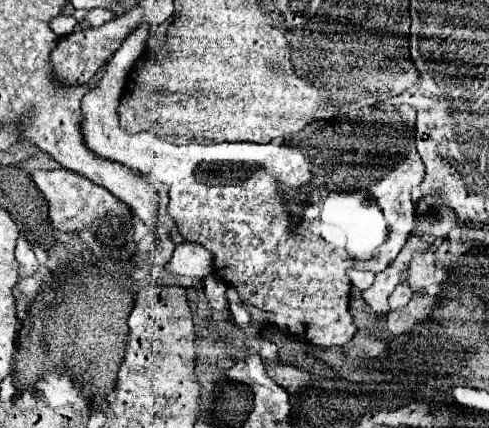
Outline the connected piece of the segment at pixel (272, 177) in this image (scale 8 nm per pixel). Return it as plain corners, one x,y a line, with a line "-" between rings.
138,27
138,31
132,31
126,37
126,41
122,41
114,57
106,63
106,71
98,87
84,95
82,137
86,147
90,147
90,151
102,159
122,163
136,173
154,177
160,183
168,183
170,185
168,211
176,219
184,239
196,241
204,245
208,251
212,251
214,267
222,275
222,279
236,287
242,301
248,301
250,305
270,313
270,321
276,327
280,327
282,331
294,333
312,345
320,345
320,347
346,345
356,333
356,327
348,313
348,293
352,285
346,275
346,269
350,267
368,269
374,265
372,267
374,271
382,271
396,259
406,239
388,237
372,261
354,261
350,255
346,255
346,251
334,245
332,245
334,253
326,255
326,241
320,233
322,231
320,211
314,207
320,207
320,199
324,199
326,195
340,191
334,185
338,181
338,165
336,163
328,165
328,171
324,171
324,181
314,181
310,173
312,163
306,159
304,153
300,153
300,147
312,147
312,143
308,141
306,143
284,143
284,141
274,143
272,141
268,145
258,145
258,143
172,145
168,141
162,141
150,131
140,131
140,133
124,131
118,121
118,107
124,93
126,77
146,49
148,33
150,33
150,27

